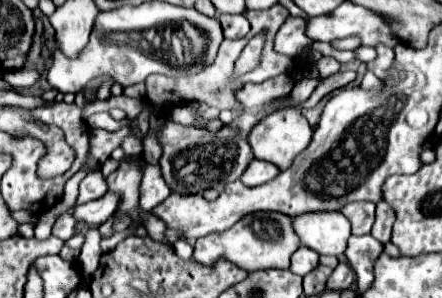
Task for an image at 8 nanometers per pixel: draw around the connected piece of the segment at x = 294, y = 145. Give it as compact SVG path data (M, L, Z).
M283 108L283 110L269 114L265 120L261 120L251 130L249 144L253 148L255 158L273 162L279 170L287 170L287 166L291 166L293 158L307 148L307 144L311 142L311 134L313 134L313 130L311 130L309 122L305 120L305 116L297 108Z

